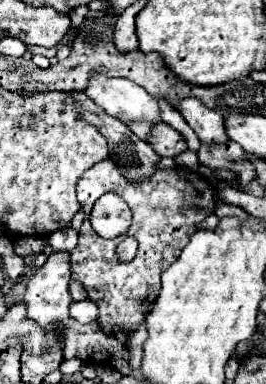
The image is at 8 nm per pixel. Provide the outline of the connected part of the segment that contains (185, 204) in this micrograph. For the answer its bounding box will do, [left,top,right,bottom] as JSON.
[71,159,217,335]

